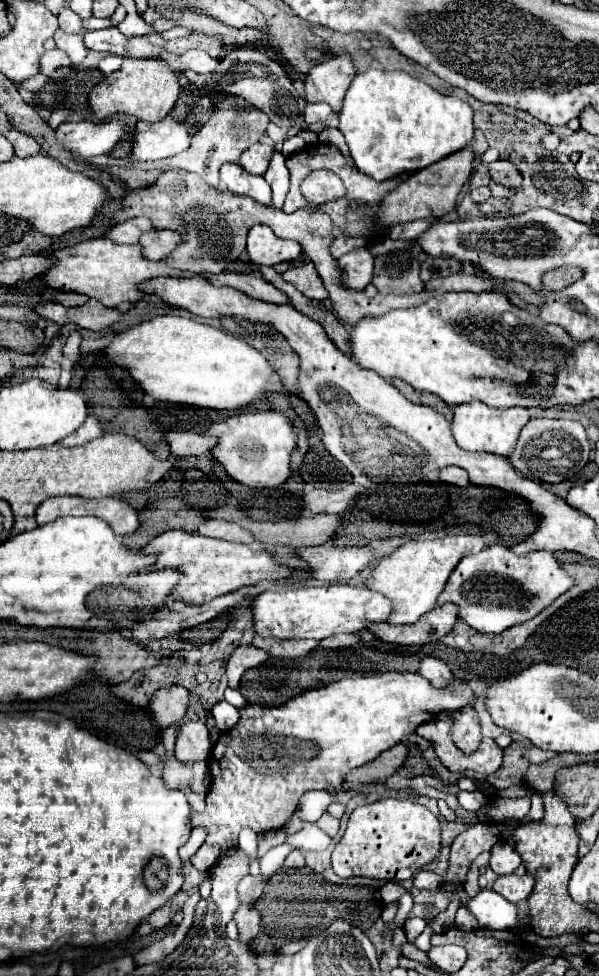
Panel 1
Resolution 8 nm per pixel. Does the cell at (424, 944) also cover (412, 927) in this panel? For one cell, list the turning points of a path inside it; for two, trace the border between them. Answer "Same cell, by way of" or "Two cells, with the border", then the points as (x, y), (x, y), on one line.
Two cells, with the border (414, 944), (416, 937), (419, 937), (424, 932), (425, 920)

